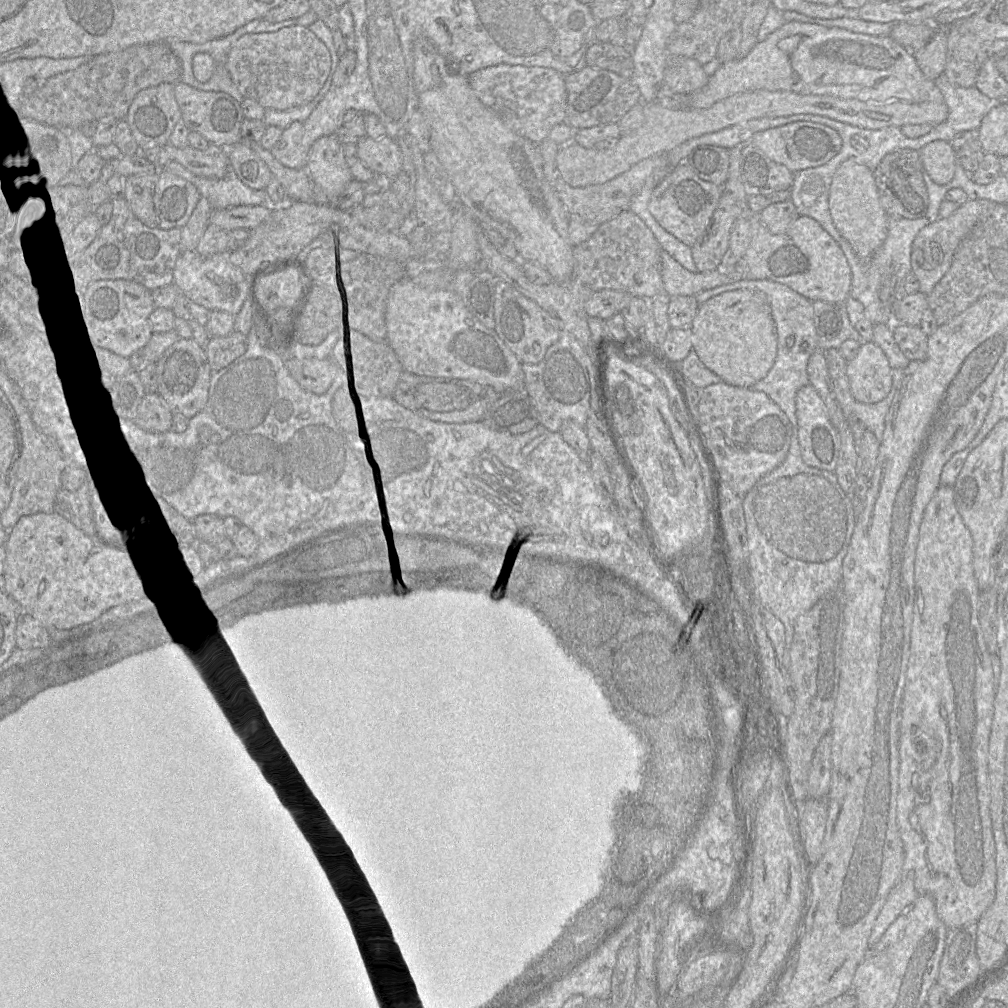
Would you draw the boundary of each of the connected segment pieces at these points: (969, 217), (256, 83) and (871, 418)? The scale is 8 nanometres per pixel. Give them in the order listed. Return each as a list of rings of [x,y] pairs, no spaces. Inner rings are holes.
[[[987,199],[968,200],[950,216],[937,219],[922,228],[914,239],[911,253],[911,272],[919,281],[919,291],[928,295],[948,272],[961,241],[980,219],[989,215],[999,203]]]
[[[290,26],[276,32],[247,33],[232,46],[225,67],[244,98],[257,101],[264,108],[288,110],[311,101],[324,86],[332,66],[329,49],[305,26]]]
[[[893,368],[892,387],[889,394],[877,403],[862,403],[856,401],[848,422],[860,422],[866,429],[873,432],[881,442],[885,429],[885,416],[890,408],[897,390],[901,386],[903,370]]]

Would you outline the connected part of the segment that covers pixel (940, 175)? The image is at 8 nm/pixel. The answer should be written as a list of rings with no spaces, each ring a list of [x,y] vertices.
[[[931,141],[919,153],[923,167],[936,184],[945,185],[953,179],[956,150],[948,141]]]

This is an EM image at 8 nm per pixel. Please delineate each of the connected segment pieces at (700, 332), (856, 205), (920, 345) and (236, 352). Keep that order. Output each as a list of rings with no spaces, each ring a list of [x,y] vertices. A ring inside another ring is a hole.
[[[739,289],[714,296],[699,306],[691,323],[692,347],[722,382],[749,388],[766,377],[778,351],[771,306],[761,291]]]
[[[854,159],[842,162],[833,175],[829,210],[834,226],[860,259],[870,259],[888,235],[889,218],[880,204],[873,172]]]
[[[896,323],[893,326],[893,335],[900,350],[910,361],[927,358],[929,336],[920,326]]]
[[[233,331],[224,337],[209,338],[204,351],[212,373],[215,373],[242,356],[247,347],[247,337]]]

